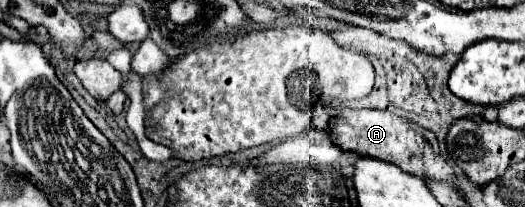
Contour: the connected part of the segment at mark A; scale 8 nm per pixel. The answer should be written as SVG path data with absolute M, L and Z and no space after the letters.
M342 109L338 115L326 121L324 129L328 131L332 143L342 151L376 157L398 165L406 173L414 173L418 177L430 175L434 179L448 181L452 187L456 187L452 167L438 155L438 143L422 141L422 127L402 119L400 115L388 111L372 111L372 109Z

